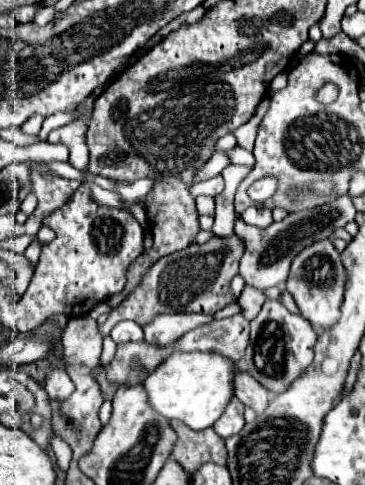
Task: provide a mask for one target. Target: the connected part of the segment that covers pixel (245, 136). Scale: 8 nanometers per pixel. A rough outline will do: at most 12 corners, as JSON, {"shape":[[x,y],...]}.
{"shape":[[269,98],[258,105],[253,117],[233,134],[237,144],[252,152]]}

